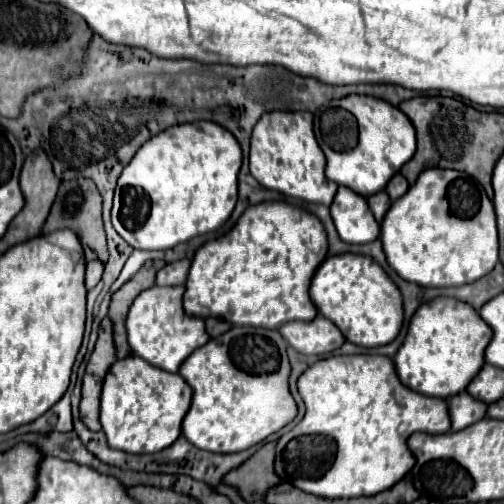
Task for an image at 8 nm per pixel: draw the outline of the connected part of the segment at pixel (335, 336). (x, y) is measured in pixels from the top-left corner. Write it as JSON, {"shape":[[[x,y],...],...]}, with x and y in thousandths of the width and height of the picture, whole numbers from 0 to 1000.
{"shape":[[[631,623],[615,639],[567,639],[556,647],[556,663],[563,663],[567,679],[599,702],[651,702],[671,694],[683,683],[683,667],[663,639]]]}

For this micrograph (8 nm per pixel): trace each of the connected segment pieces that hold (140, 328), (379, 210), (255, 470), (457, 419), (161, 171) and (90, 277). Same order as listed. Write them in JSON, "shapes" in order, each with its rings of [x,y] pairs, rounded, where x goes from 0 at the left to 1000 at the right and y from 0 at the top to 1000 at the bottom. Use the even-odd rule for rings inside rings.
{"shapes":[[[[302,567],[266,595],[254,635],[250,635],[250,655],[254,655],[254,679],[262,687],[262,698],[286,710],[290,718],[333,734],[333,738],[353,738],[357,722],[397,687],[405,687],[417,667],[405,651],[405,635],[393,627],[377,627],[365,619],[361,607],[361,587],[365,587],[365,567]]],[[[762,377],[754,385],[742,385],[742,389],[730,393],[730,409],[742,417],[742,429],[746,429],[750,440],[762,433],[762,425],[774,413],[774,405],[778,405],[778,397],[774,397],[774,389]]],[[[532,877],[528,893],[520,885],[484,921],[452,937],[444,944],[444,956],[468,964],[488,992],[500,996],[524,992],[528,976],[556,960],[556,948],[544,937],[544,893],[548,893],[548,877]],[[524,905],[528,905],[528,940],[524,940]]],[[[913,778],[897,786],[893,794],[893,829],[897,829],[897,853],[929,849],[933,841],[956,833],[964,825],[964,802],[933,786],[929,778]]],[[[393,238],[302,270],[242,337],[226,381],[222,448],[266,492],[333,496],[437,452],[472,393],[480,298],[437,246]]],[[[179,516],[175,528],[171,528],[171,571],[183,575],[198,552],[202,552],[202,536],[206,536],[206,524],[198,516]]]]}

